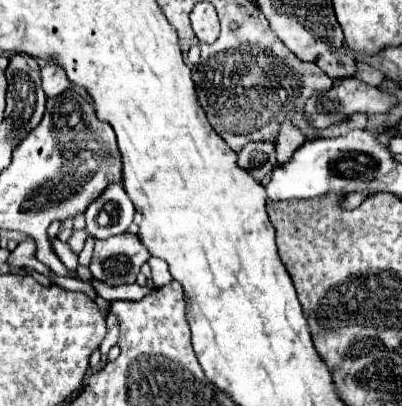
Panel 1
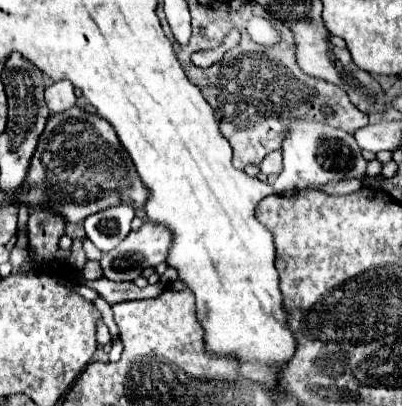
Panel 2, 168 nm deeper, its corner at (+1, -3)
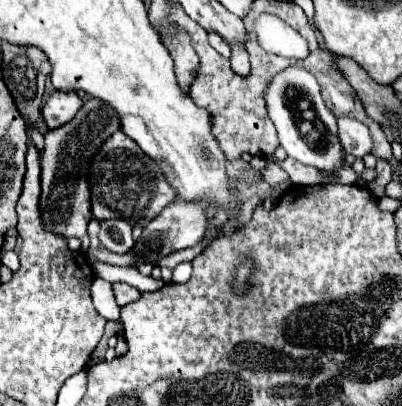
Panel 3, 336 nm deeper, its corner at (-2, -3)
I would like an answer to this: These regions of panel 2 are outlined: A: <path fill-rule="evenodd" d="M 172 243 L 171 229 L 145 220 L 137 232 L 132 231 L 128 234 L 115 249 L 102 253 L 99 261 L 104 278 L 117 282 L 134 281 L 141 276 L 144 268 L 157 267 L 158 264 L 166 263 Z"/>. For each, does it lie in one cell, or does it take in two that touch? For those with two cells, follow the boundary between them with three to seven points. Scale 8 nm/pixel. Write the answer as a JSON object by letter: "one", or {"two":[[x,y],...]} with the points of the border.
{"A":"one"}

